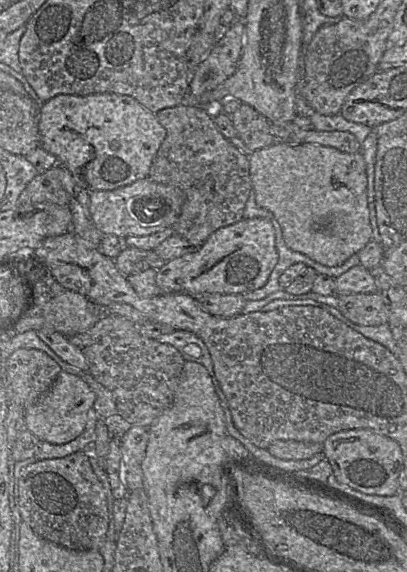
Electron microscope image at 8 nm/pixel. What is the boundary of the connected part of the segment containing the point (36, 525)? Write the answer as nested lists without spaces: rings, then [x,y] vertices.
[[[83,451],[64,458],[45,459],[28,465],[18,480],[18,509],[22,522],[26,523],[36,535],[65,548],[99,551],[105,541],[108,531],[106,494],[88,456]]]

